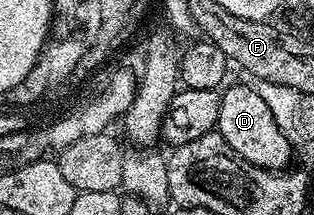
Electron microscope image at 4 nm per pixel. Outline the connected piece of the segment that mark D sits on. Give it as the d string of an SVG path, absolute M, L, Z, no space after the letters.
M239 83L236 87L228 86L219 96L221 111L219 113L218 133L223 140L245 161L261 169L281 171L292 166L291 143L288 132L281 129L274 120L273 113L265 105L264 99L254 86Z

